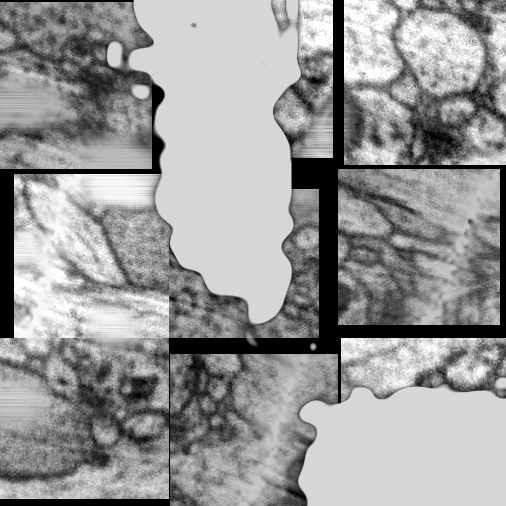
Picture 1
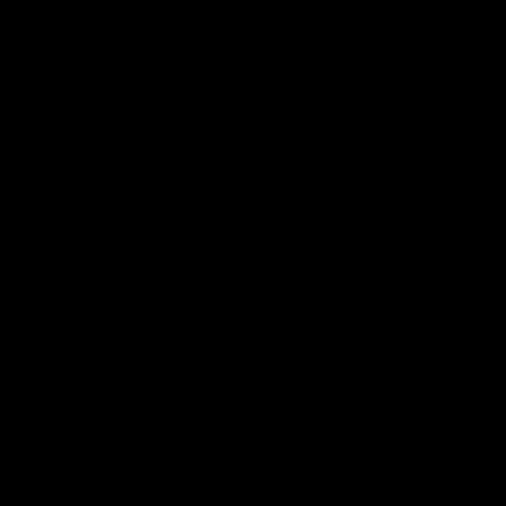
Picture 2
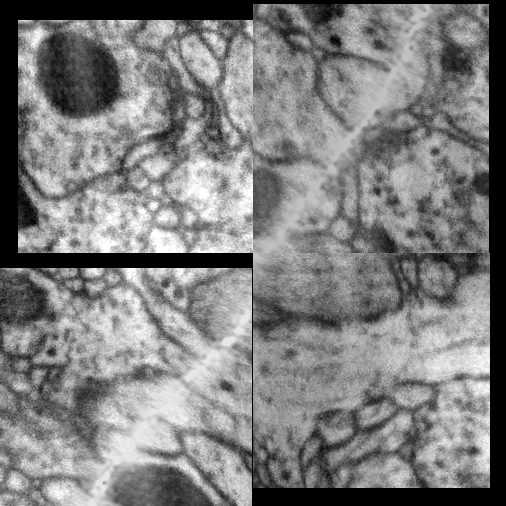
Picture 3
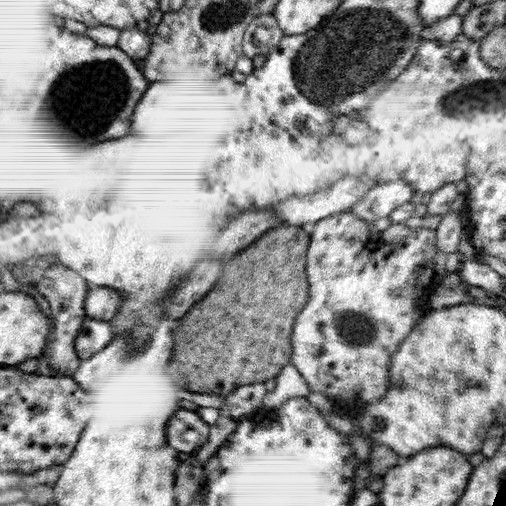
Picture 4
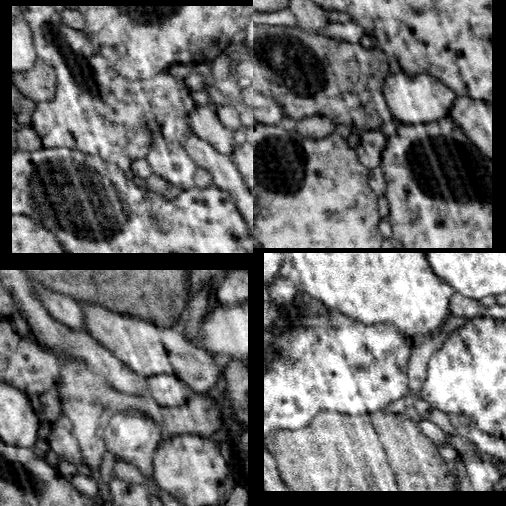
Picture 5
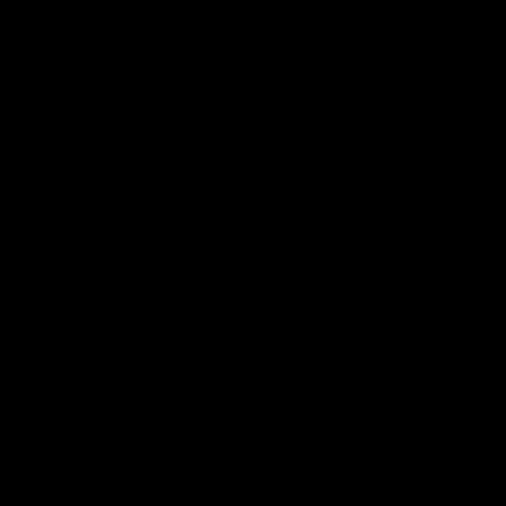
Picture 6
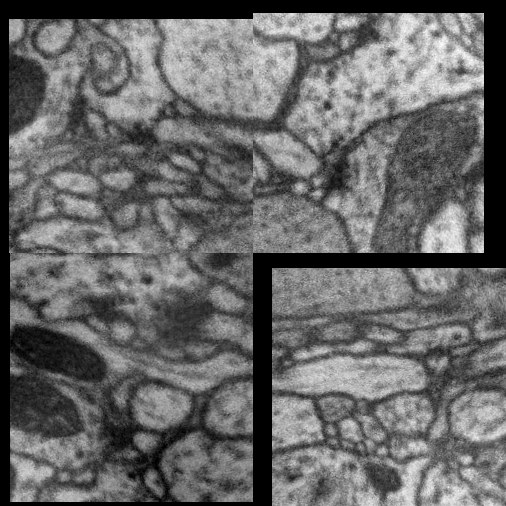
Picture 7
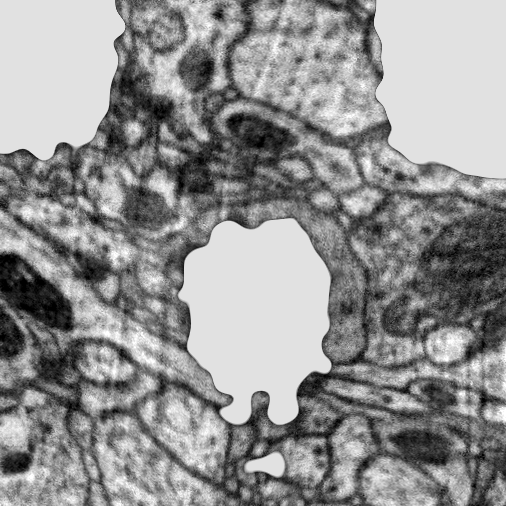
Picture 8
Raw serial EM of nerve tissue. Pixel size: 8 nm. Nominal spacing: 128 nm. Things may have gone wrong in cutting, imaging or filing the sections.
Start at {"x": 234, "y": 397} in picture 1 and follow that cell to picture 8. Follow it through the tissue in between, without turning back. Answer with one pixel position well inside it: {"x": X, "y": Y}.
{"x": 307, "y": 57}

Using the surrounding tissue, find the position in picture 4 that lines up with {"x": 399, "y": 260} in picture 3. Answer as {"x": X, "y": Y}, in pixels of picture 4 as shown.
{"x": 219, "y": 410}

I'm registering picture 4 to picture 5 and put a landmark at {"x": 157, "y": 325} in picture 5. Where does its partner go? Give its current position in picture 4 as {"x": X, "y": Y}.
{"x": 158, "y": 345}

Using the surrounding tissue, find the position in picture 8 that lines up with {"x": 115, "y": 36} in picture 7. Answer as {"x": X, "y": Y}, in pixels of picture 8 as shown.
{"x": 191, "y": 3}

